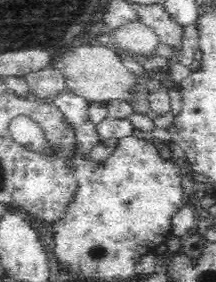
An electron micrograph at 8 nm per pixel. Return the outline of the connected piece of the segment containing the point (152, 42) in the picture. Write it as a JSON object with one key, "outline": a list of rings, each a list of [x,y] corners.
{"outline":[[[138,18],[122,24],[112,33],[119,46],[136,57],[150,57],[159,45],[157,33]]]}

